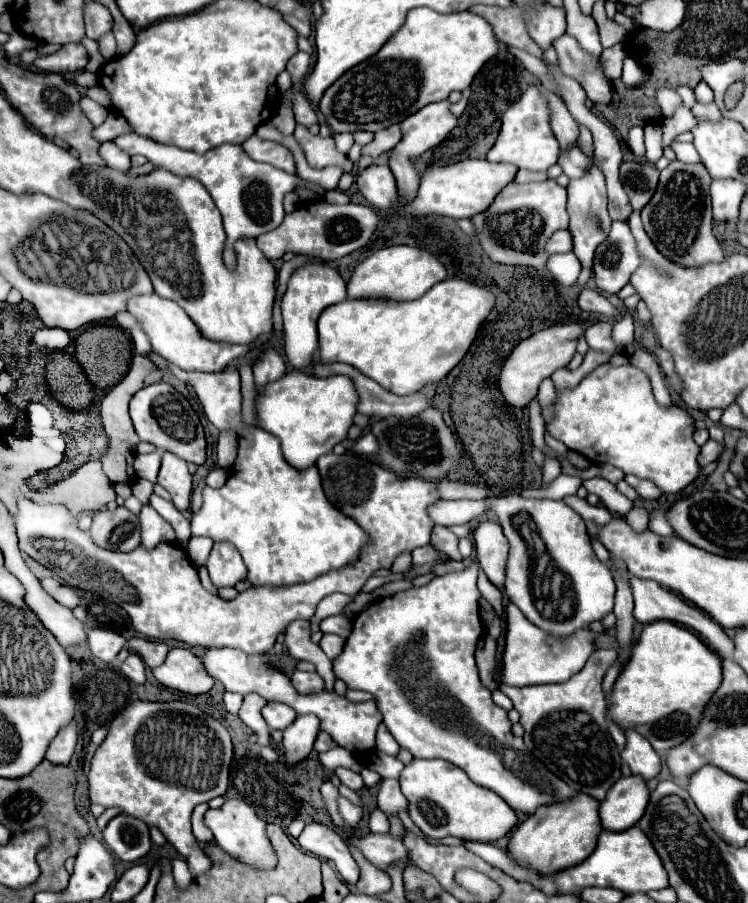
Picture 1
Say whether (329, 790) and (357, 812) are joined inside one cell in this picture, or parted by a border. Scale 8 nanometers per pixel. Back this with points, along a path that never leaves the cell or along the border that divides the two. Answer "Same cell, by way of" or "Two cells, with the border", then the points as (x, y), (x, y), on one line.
Two cells, with the border (340, 796), (337, 799), (338, 810), (347, 826)

